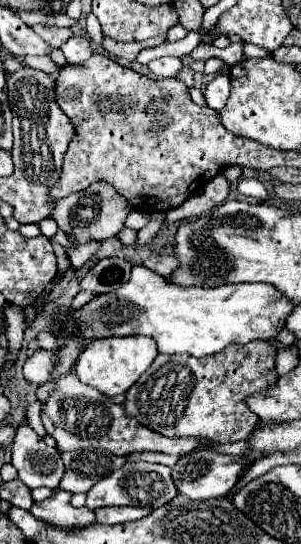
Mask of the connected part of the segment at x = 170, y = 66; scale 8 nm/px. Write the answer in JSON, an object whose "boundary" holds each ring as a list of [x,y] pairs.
{"boundary":[[[159,57],[149,63],[149,71],[155,73],[157,77],[165,77],[165,79],[175,79],[177,73],[181,71],[181,67],[183,67],[183,63],[177,57]]]}

